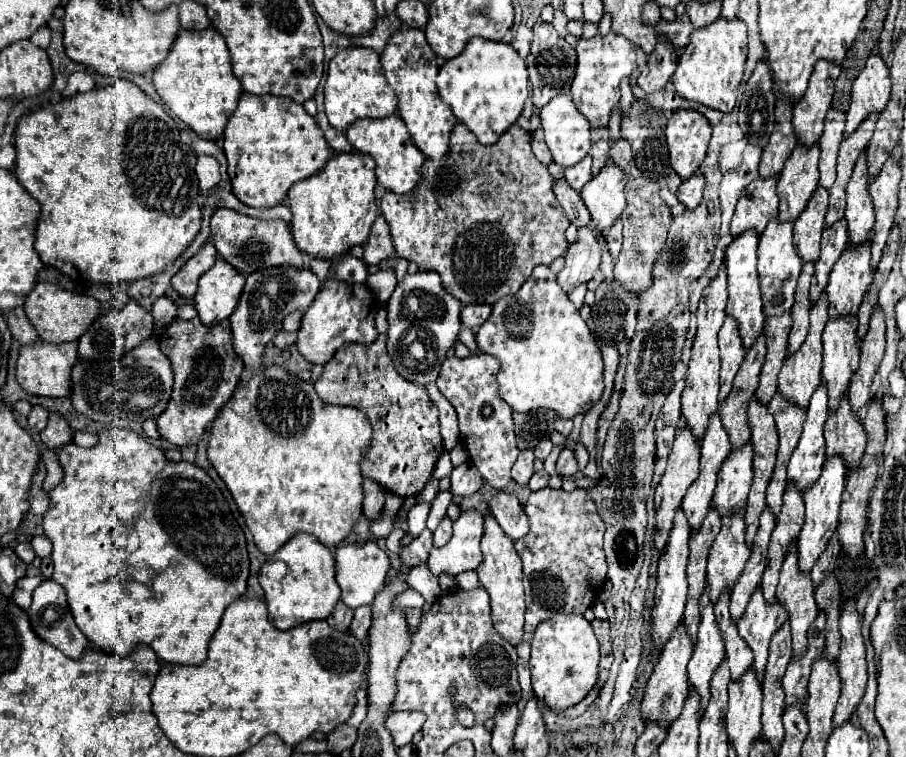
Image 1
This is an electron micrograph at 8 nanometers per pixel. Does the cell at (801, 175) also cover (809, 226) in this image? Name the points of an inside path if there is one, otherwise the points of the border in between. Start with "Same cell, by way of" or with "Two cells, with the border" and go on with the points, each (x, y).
Two cells, with the border (793, 223), (800, 217), (800, 214), (804, 212), (806, 206), (808, 205), (808, 202), (810, 201), (810, 198), (814, 195), (814, 192), (819, 187)

